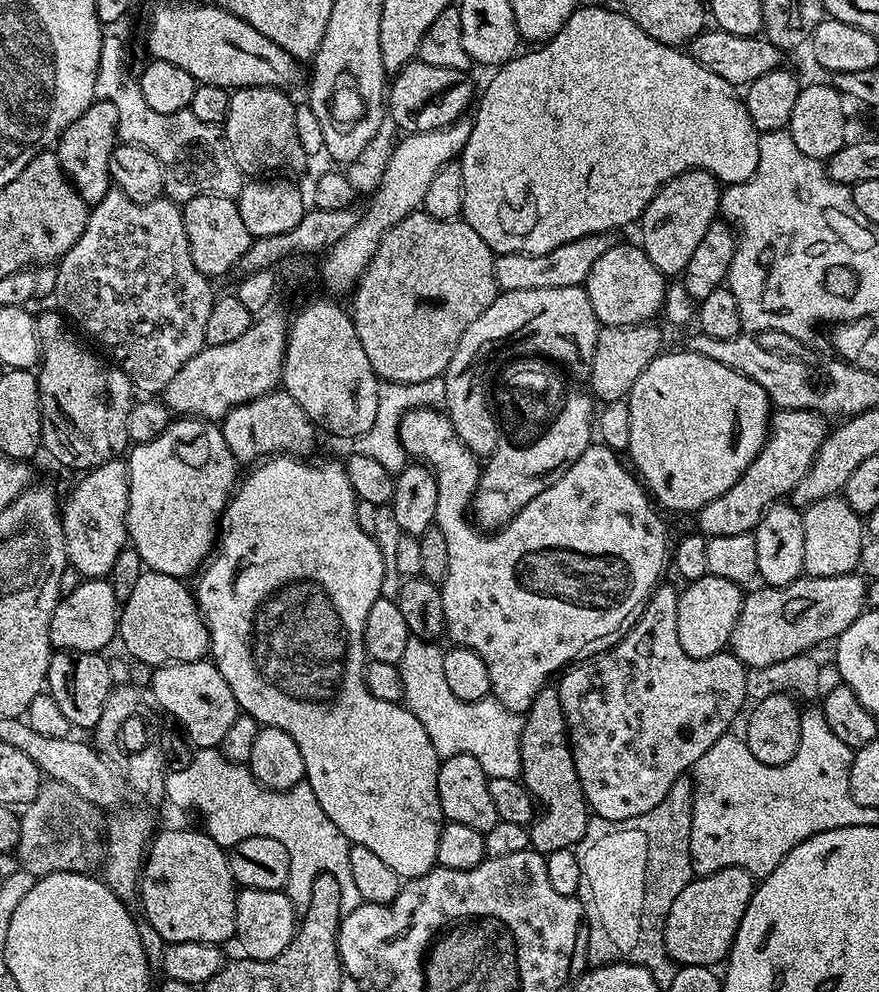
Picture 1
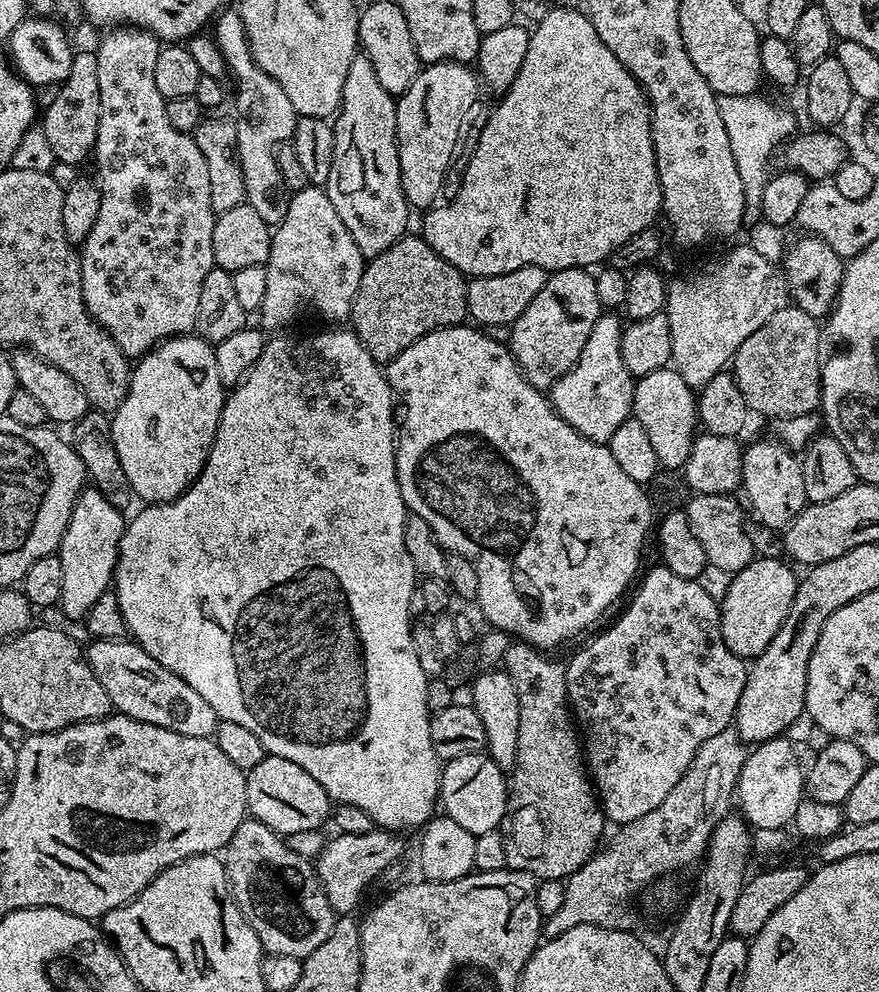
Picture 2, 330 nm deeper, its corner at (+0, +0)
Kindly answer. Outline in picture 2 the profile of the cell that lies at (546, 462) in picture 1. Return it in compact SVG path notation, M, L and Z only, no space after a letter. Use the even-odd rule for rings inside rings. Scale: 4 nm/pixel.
M602 314L598 322L594 322L594 330L590 330L590 338L586 338L586 346L576 365L550 389L552 409L574 426L578 434L591 440L607 442L614 430L632 416L634 377L626 370L626 362L622 362L624 329L625 325L620 324L616 314Z

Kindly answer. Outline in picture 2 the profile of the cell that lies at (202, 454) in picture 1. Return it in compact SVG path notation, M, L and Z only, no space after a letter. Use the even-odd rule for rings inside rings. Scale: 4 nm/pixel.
M199 335L174 336L135 361L126 398L110 419L112 441L118 450L118 462L126 470L128 488L136 491L145 505L170 502L199 478L214 446L225 399L226 389L218 378L216 349Z

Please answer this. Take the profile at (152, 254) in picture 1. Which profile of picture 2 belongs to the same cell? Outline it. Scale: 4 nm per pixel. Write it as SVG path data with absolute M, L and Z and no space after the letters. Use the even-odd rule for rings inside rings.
M116 26L109 36L100 40L100 45L94 48L98 62L98 94L100 95L100 117L98 118L98 138L94 149L96 172L100 186L100 205L98 206L98 222L94 222L94 230L84 240L80 253L80 277L82 278L82 298L88 312L114 338L120 355L129 358L139 358L151 352L157 344L171 340L174 336L189 335L196 327L198 314L198 298L202 294L202 281L214 266L214 222L218 213L212 209L210 202L210 166L206 166L206 158L202 150L198 150L195 135L170 126L170 118L166 118L166 101L158 94L158 85L154 83L154 62L158 62L158 54L162 47L151 32L143 28L131 26ZM140 192L148 192L144 204L140 201Z

